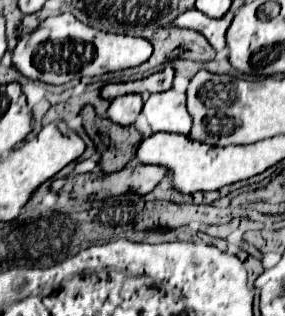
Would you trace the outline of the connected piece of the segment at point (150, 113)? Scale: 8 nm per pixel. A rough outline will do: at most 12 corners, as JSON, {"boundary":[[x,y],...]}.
{"boundary":[[174,60],[176,80],[142,114],[154,132],[190,134],[186,88],[200,70],[236,74],[230,62]]}

